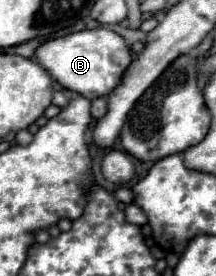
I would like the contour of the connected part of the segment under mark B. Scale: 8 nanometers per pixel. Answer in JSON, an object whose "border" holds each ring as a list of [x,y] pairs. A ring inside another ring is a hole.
{"border":[[[83,29],[77,33],[69,33],[69,37],[55,37],[41,43],[35,49],[35,61],[65,89],[71,89],[87,99],[107,97],[117,83],[121,81],[125,69],[129,67],[133,55],[129,53],[129,45],[121,35],[111,29]]]}

